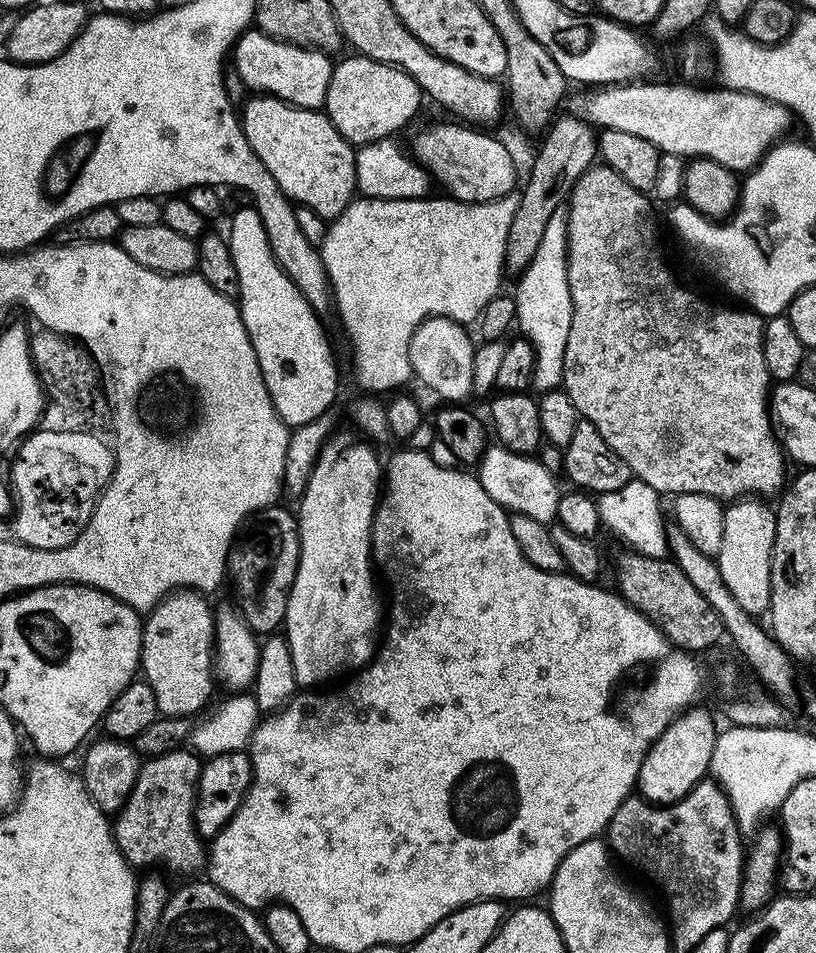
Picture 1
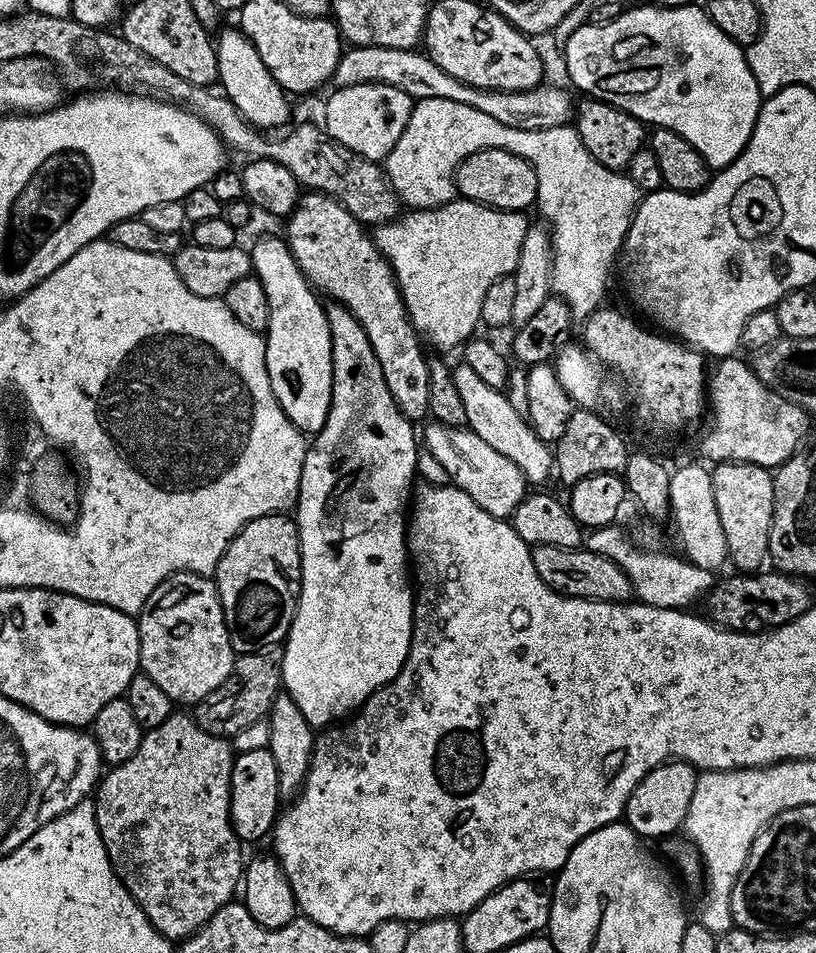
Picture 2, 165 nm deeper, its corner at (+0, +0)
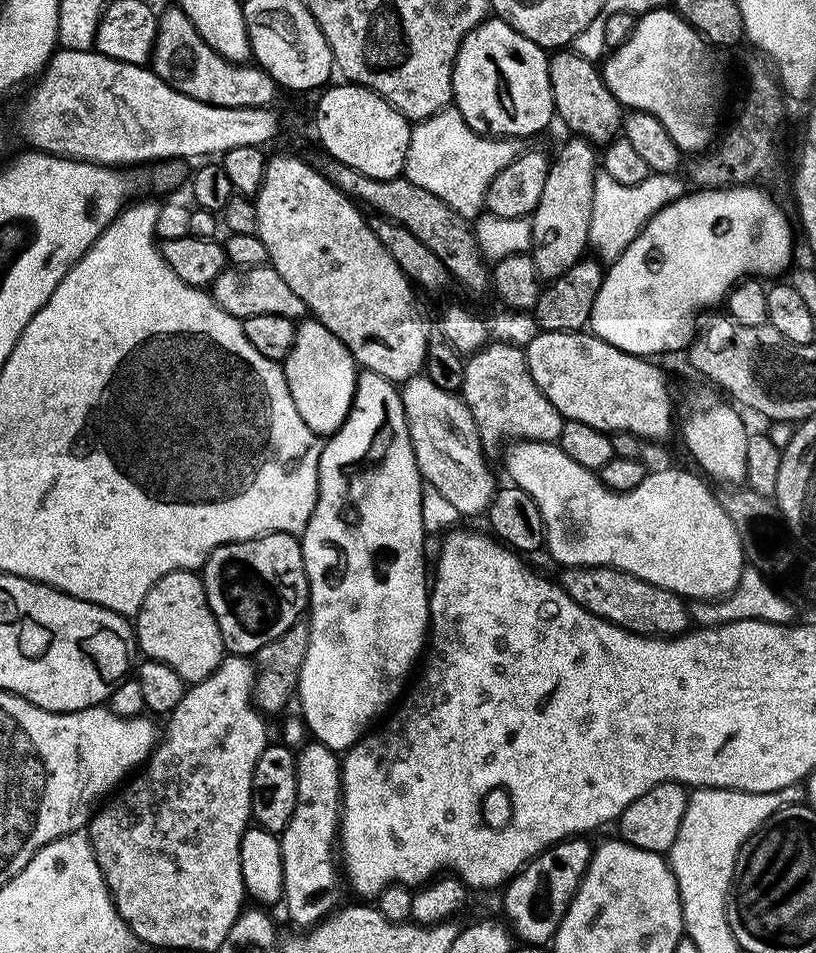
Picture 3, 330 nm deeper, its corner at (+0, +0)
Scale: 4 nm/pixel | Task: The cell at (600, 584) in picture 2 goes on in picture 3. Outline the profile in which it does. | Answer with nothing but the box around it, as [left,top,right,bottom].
[558,568,689,638]

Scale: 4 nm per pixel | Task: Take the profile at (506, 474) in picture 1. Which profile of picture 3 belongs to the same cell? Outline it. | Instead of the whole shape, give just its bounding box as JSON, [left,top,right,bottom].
[400,374,498,517]

